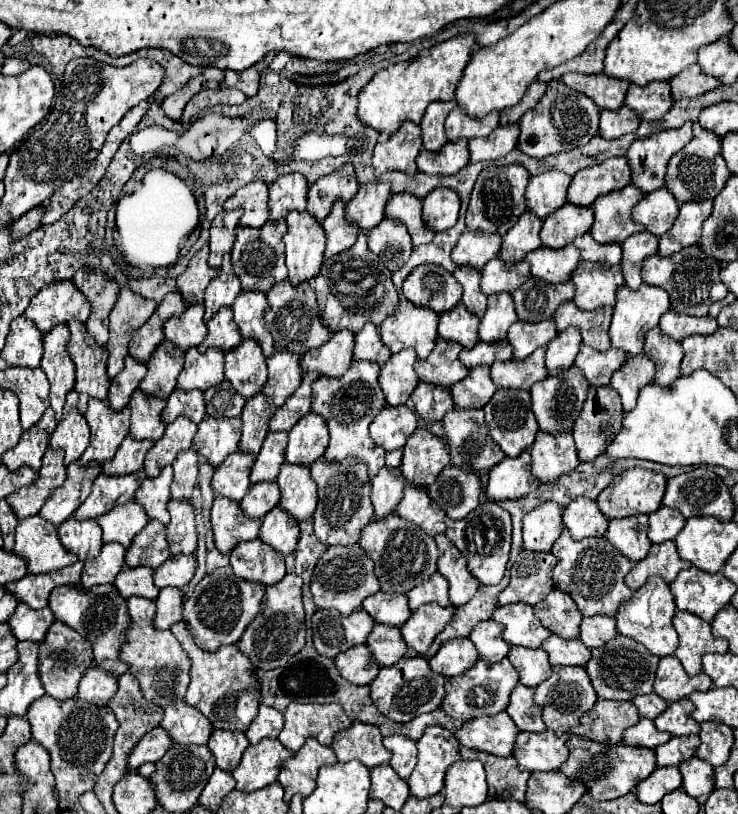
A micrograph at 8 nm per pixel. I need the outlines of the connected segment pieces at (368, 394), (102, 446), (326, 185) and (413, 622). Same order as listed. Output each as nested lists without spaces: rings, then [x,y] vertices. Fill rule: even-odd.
[[[352,362],[350,370],[340,378],[318,378],[312,386],[312,412],[326,418],[330,428],[330,446],[324,454],[328,462],[342,460],[348,456],[356,456],[368,464],[370,478],[384,466],[384,450],[374,444],[374,440],[368,434],[368,426],[374,420],[374,416],[386,406],[384,394],[378,384],[378,372],[380,366],[376,362]]]
[[[94,398],[88,402],[86,420],[90,426],[90,444],[80,456],[78,464],[88,466],[92,460],[104,464],[118,450],[120,442],[130,430],[130,408],[126,406],[120,412],[114,412],[104,400]]]
[[[344,164],[340,170],[322,176],[320,180],[316,180],[310,190],[308,190],[308,212],[312,212],[316,216],[318,222],[322,222],[334,200],[340,198],[344,202],[348,202],[356,192],[358,192],[360,184],[356,180],[354,174],[354,166],[352,164]]]
[[[424,604],[420,610],[412,612],[408,622],[400,628],[402,636],[410,650],[414,652],[426,652],[436,638],[438,632],[446,628],[446,624],[452,620],[452,614],[456,612],[454,606],[436,606],[436,604]]]

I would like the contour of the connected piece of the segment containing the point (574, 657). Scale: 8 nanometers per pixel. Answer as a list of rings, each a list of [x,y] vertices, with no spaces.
[[[552,634],[542,648],[550,654],[550,664],[552,666],[564,666],[564,664],[574,664],[574,666],[586,666],[590,660],[590,650],[578,640],[564,640],[556,634]]]

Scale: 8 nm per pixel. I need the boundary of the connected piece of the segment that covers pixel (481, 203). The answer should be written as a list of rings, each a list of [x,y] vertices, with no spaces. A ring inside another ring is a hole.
[[[510,164],[510,166],[488,166],[480,172],[472,196],[470,206],[466,212],[466,226],[470,230],[482,230],[482,232],[496,232],[504,236],[520,218],[520,214],[526,212],[526,200],[524,190],[530,180],[528,170],[522,164]]]

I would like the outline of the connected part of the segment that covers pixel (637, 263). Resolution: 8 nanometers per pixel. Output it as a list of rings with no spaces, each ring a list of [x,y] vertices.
[[[640,232],[640,234],[632,234],[624,244],[622,244],[624,256],[622,256],[622,270],[624,270],[624,278],[626,278],[626,286],[636,290],[642,284],[640,278],[640,268],[642,262],[648,256],[654,256],[658,252],[658,236],[648,234],[648,232]]]

